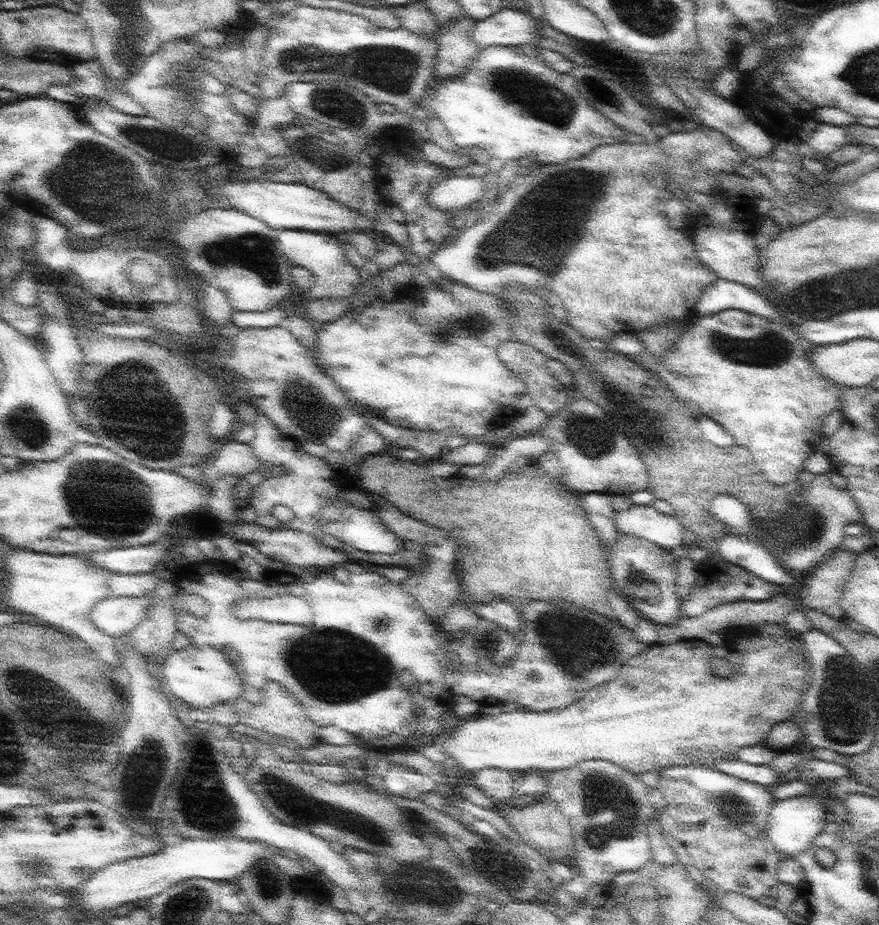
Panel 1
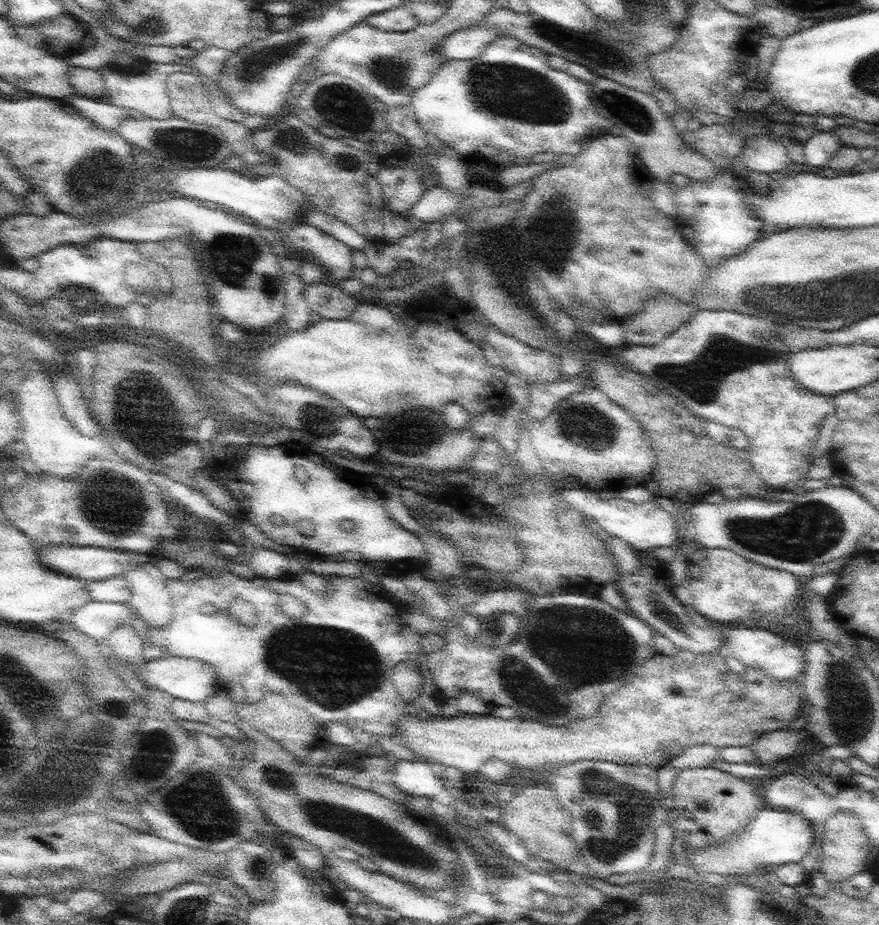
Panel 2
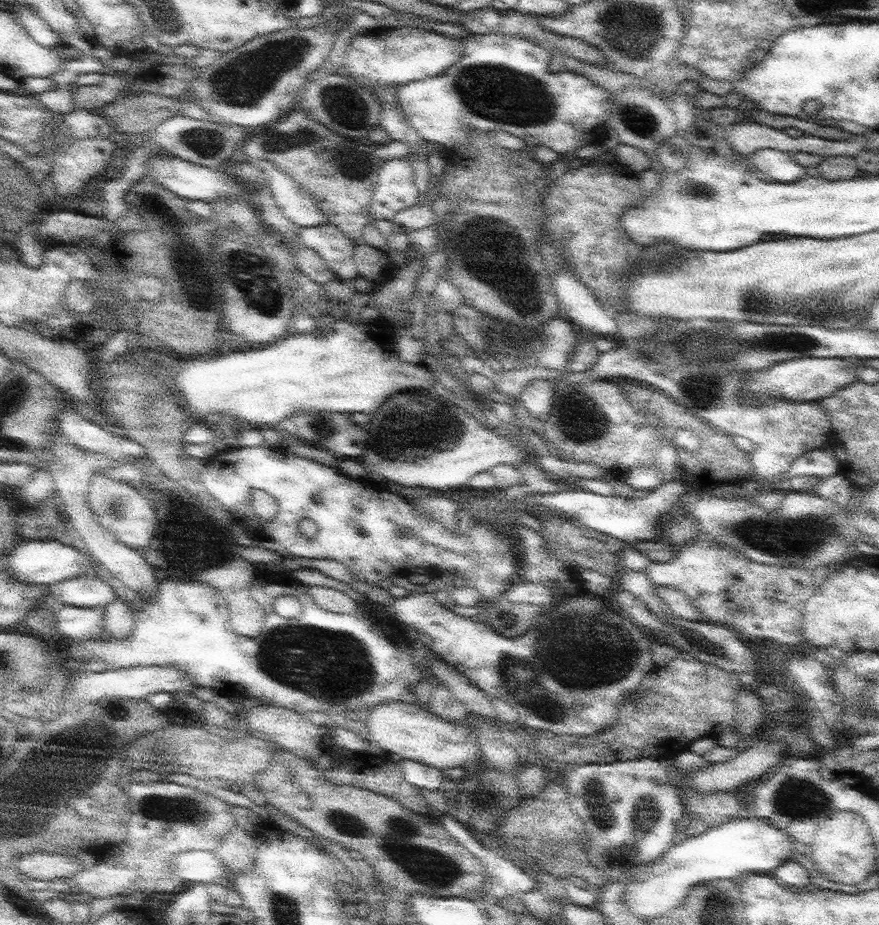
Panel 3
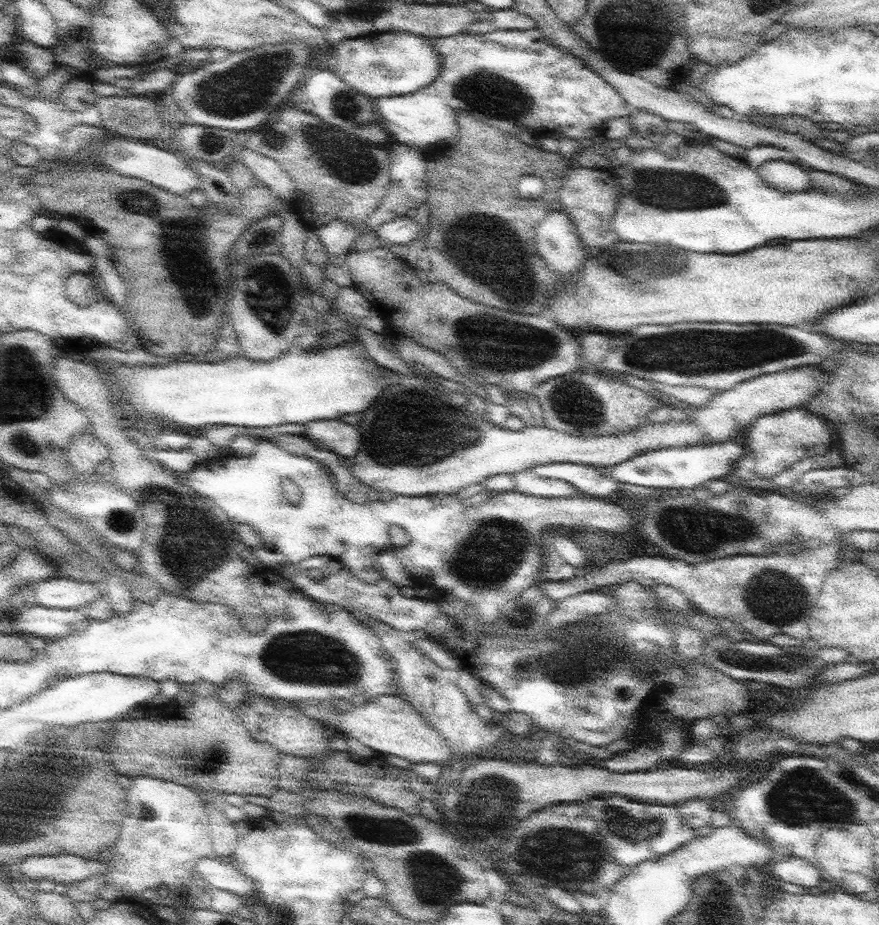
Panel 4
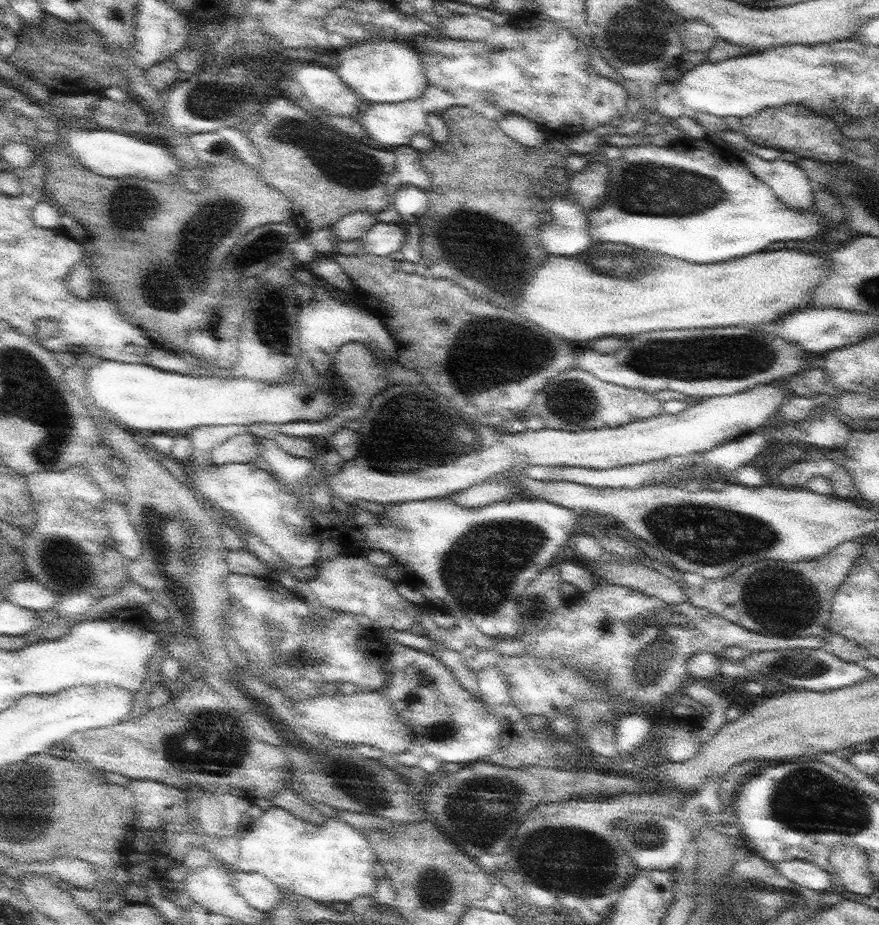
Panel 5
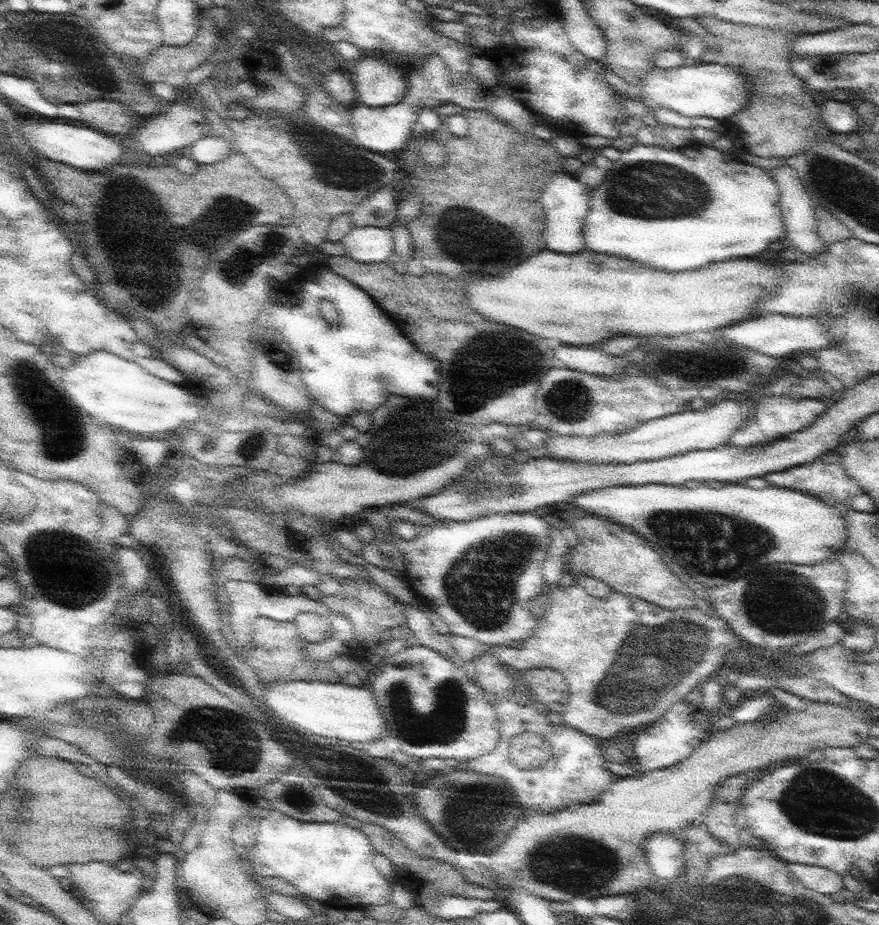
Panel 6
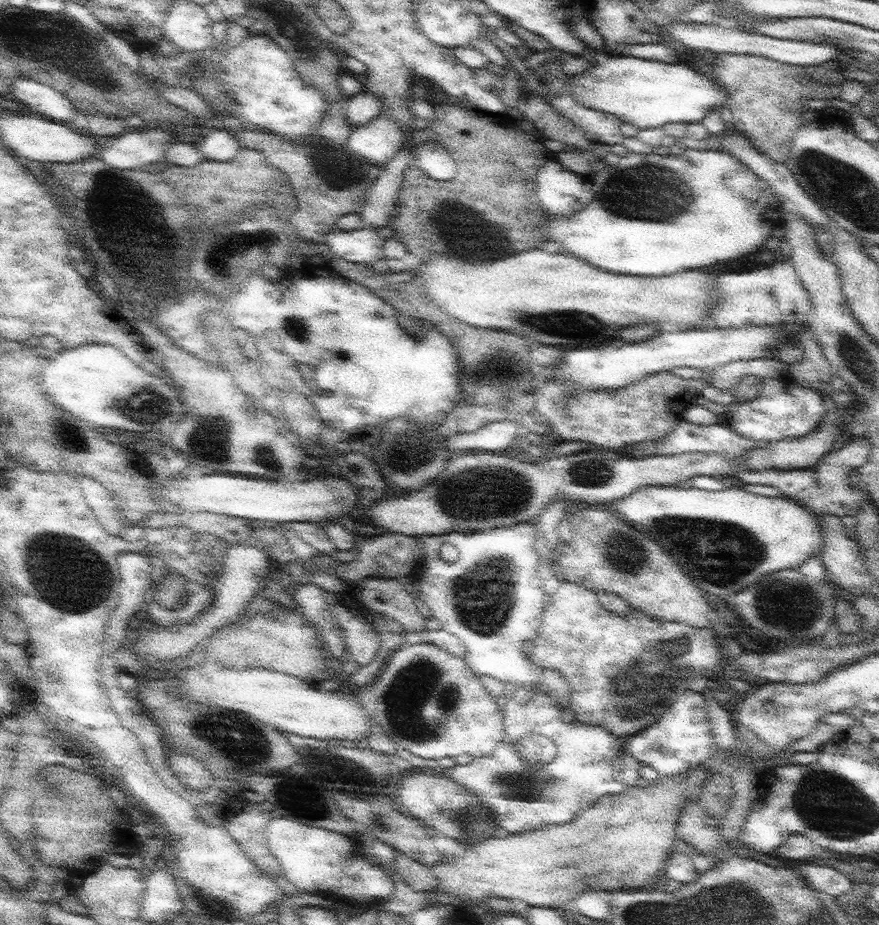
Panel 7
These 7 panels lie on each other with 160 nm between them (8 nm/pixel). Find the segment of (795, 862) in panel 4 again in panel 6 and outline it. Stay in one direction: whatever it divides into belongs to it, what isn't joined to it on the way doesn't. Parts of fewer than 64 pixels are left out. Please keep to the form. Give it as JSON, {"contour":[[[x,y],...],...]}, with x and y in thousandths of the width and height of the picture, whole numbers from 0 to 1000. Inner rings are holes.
{"contour":[[[899,934],[898,937],[919,961],[944,968],[961,960],[960,951],[964,949],[956,947],[956,944],[949,941],[925,935],[915,936],[915,934]]]}

